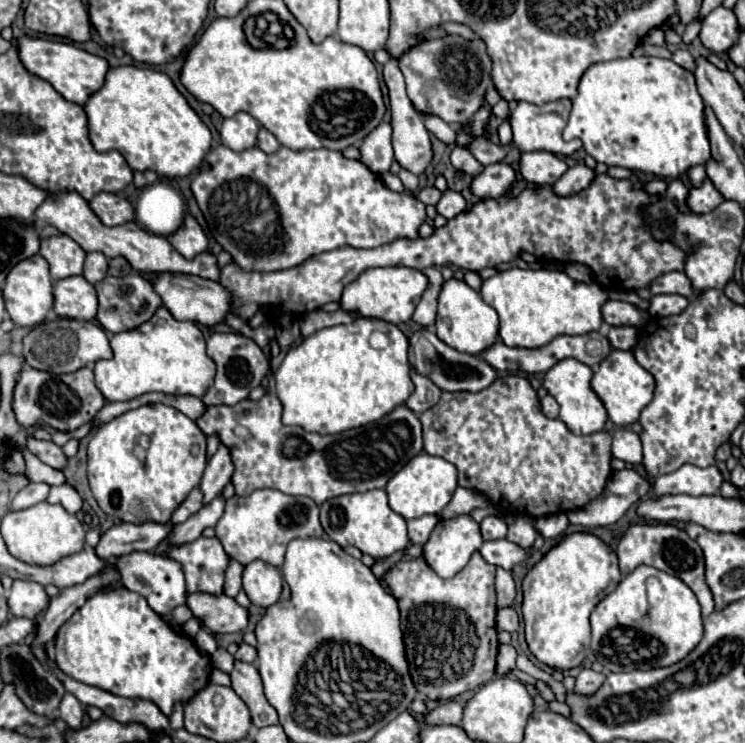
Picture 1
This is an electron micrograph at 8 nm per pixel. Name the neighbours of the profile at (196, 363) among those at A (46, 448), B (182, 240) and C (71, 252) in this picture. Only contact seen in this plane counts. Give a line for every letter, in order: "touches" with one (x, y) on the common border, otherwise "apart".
A: apart
B: apart
C: apart

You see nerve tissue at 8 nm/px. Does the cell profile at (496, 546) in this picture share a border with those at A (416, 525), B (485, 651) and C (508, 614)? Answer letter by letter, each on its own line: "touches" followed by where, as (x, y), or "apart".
A: apart
B: touches (486, 560)
C: apart

